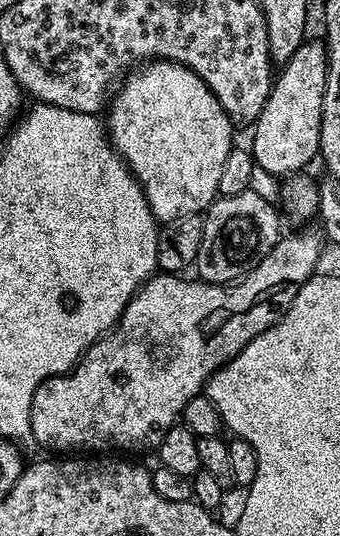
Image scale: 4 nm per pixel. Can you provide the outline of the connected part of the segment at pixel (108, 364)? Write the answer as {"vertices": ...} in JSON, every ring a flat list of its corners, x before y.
{"vertices":[[294,230,291,236,283,235,276,242,276,246,272,246,272,250,252,271,247,272,245,277,237,282,229,284,207,284,201,278,193,278,194,280,185,280,187,277,182,274,155,274,149,280,143,283,138,293,130,299,128,306,122,311,122,317,118,319,117,324,110,329,109,332,103,334,100,339,79,358,77,364,66,373,65,376,49,376,42,385,36,390,36,394,32,398,32,406,30,407,30,434,33,443,38,443,42,448,51,448,54,454,94,454,97,448,102,448,105,444,114,443,119,448,119,453,134,454,130,452,146,452,149,450,157,450,160,442,164,438,164,434,168,434,168,430,175,427,179,423,184,406,188,406,191,398,196,398,205,389,206,383,210,381,210,375,217,370,223,368,236,354,240,354,240,350,244,350,244,346,248,346,248,342,252,342,252,338,256,338,260,334,264,334,264,330,268,330,278,322,278,319,286,313,286,308,292,302,292,298,296,298,296,294,300,290,300,286,304,286,304,282,308,282,311,276,319,271,318,259,322,256,322,244,324,245,324,236,321,231,302,232,306,230]]}

